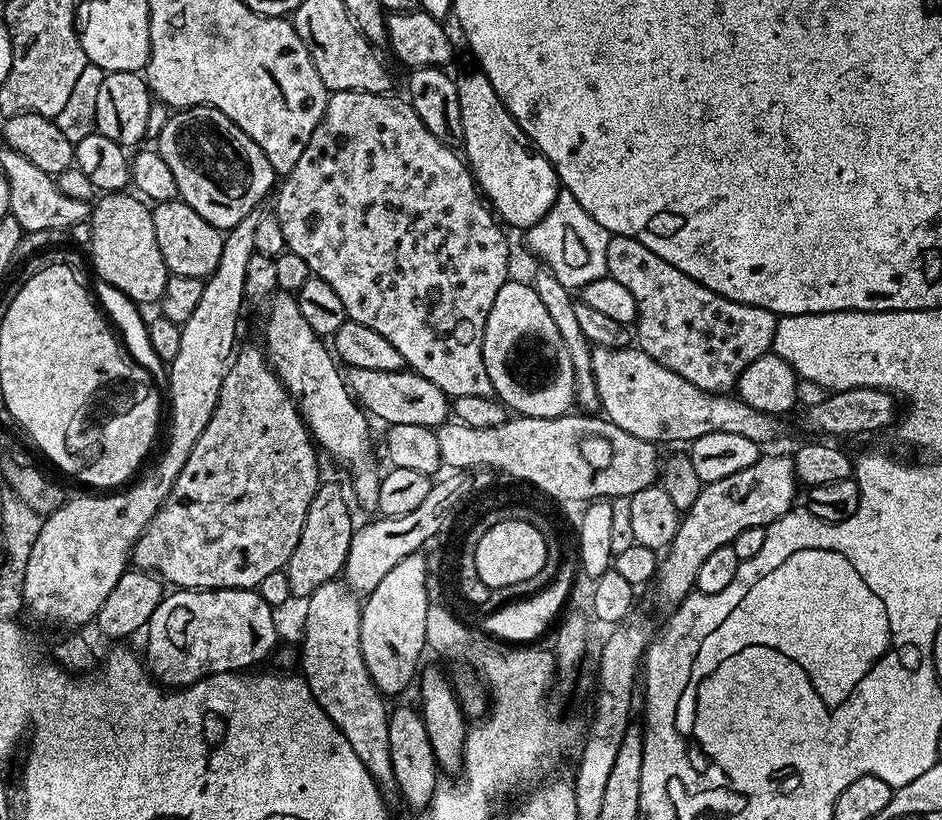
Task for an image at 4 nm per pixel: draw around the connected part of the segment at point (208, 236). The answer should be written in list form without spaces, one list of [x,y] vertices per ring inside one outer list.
[[[179,198],[157,203],[152,208],[154,234],[158,234],[158,250],[166,262],[169,273],[174,276],[207,278],[218,266],[224,249],[224,236],[221,229],[210,226],[202,214]]]

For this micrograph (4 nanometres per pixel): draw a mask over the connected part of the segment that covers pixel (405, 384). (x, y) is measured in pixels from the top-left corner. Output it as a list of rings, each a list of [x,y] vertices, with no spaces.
[[[348,368],[346,383],[356,398],[356,403],[368,413],[369,417],[384,420],[385,425],[426,426],[439,428],[450,416],[450,398],[434,382],[422,378],[417,372],[401,370],[362,370]]]

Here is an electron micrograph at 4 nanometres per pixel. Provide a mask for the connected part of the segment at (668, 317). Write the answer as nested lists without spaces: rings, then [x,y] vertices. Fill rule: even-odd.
[[[612,236],[606,246],[606,266],[608,275],[613,276],[630,294],[636,303],[636,323],[634,340],[639,349],[661,363],[667,370],[681,375],[686,382],[692,382],[703,391],[714,393],[731,393],[736,380],[758,357],[765,355],[772,347],[776,333],[777,315],[775,312],[759,308],[753,304],[743,304],[726,298],[682,274],[670,262],[658,258],[654,250],[646,250],[642,242],[629,236]]]

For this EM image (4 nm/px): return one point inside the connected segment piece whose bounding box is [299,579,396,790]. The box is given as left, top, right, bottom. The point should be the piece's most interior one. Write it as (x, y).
(331, 657)

